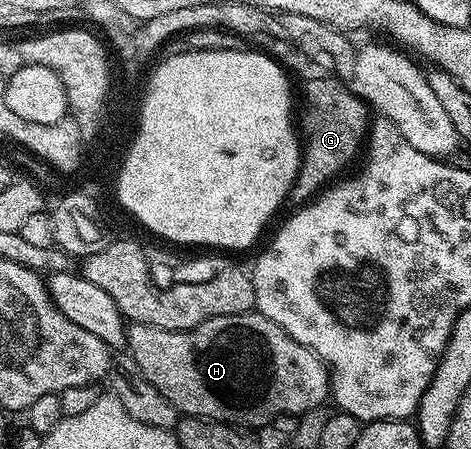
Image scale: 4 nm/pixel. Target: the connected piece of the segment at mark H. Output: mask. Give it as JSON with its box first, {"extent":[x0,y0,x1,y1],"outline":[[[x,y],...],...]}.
{"extent":[125,311,331,431],"outline":[[[256,311],[236,313],[235,315],[219,315],[190,329],[156,329],[150,325],[130,324],[125,330],[125,344],[129,356],[135,359],[139,371],[143,371],[147,383],[151,383],[151,387],[155,387],[155,391],[159,391],[159,395],[163,395],[163,399],[167,399],[167,403],[171,403],[177,409],[178,414],[187,417],[204,417],[206,421],[221,421],[224,425],[240,427],[245,431],[258,431],[257,429],[263,428],[264,425],[265,428],[272,426],[275,418],[284,413],[300,415],[309,413],[313,409],[320,409],[331,397],[329,367],[325,364],[325,360],[315,351],[303,347],[303,343],[291,339],[291,335],[287,335],[287,331],[283,331],[283,327],[279,327],[279,323],[271,323],[271,319],[267,319],[263,314]]]}

